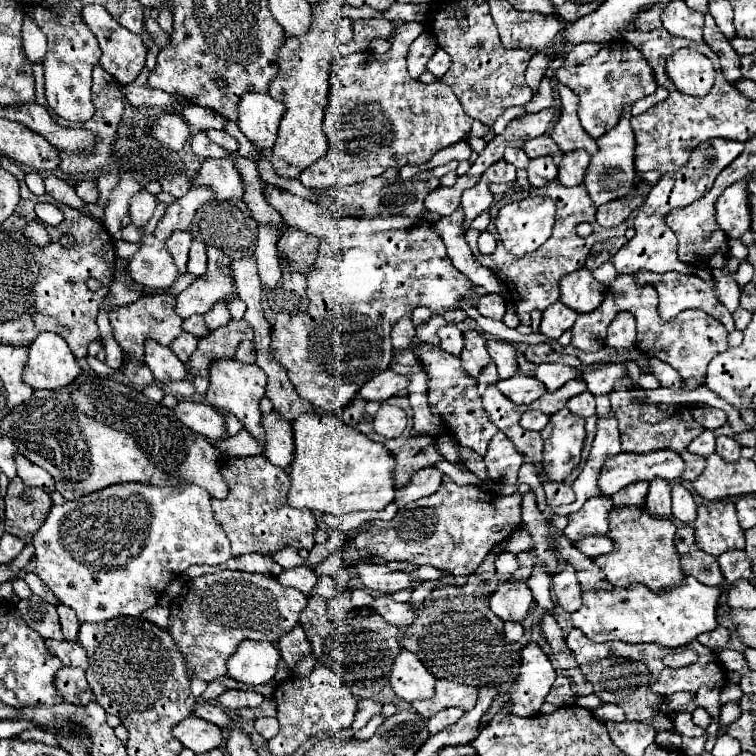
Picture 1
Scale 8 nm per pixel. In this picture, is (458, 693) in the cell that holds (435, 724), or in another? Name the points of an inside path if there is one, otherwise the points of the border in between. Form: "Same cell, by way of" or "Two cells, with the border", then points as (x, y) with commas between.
Two cells, with the border (428, 719), (434, 716), (434, 714), (437, 714), (438, 712), (441, 712), (443, 709), (446, 708), (461, 708), (465, 711)

